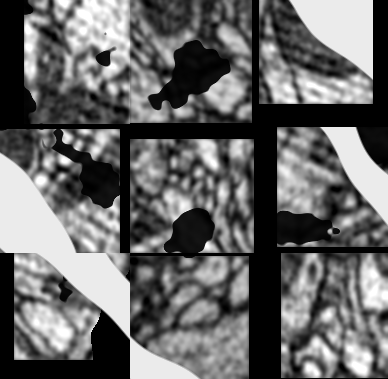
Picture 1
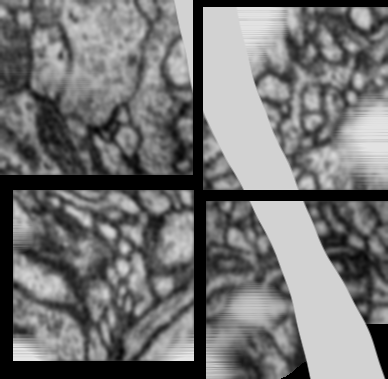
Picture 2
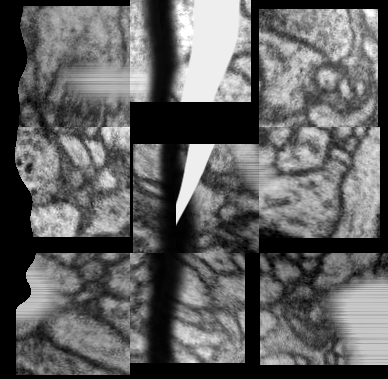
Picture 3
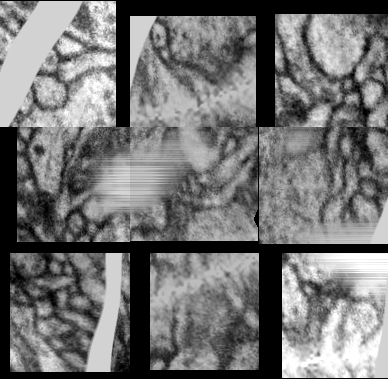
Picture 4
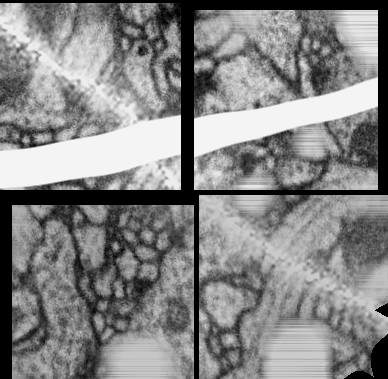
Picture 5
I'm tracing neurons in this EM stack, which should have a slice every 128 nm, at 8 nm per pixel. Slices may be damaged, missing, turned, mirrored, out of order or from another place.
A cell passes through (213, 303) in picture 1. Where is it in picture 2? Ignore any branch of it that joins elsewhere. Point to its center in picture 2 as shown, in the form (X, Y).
(338, 162)

